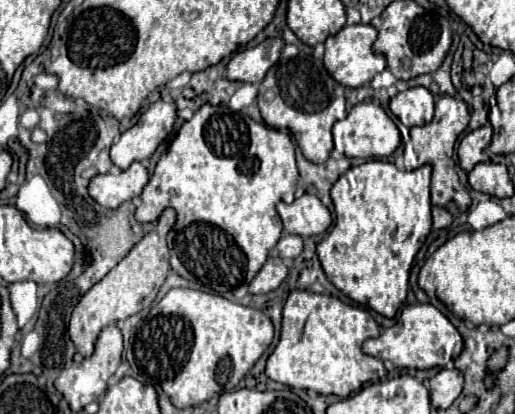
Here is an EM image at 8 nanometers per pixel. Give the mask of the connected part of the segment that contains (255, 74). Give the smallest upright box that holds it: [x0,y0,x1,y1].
[227,39,283,83]

